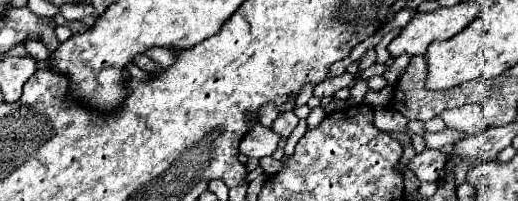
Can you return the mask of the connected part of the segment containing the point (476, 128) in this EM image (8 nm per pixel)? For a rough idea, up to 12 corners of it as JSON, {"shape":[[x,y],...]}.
{"shape":[[477,104],[445,110],[441,118],[449,128],[467,136],[487,130]]}

